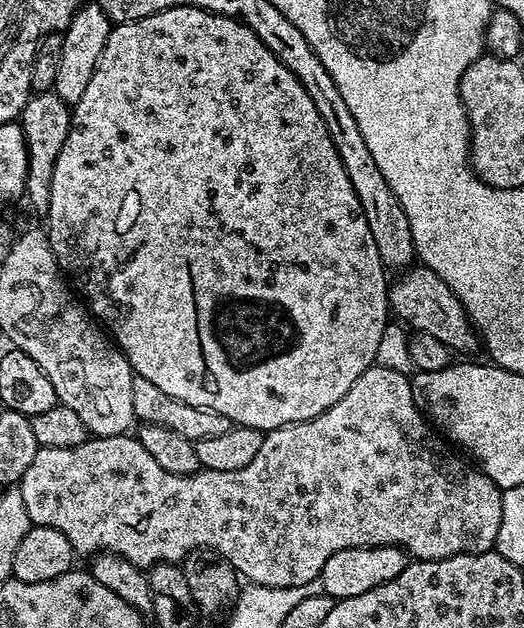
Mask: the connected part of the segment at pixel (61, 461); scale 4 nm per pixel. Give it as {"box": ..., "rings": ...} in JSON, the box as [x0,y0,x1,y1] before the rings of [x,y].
{"box":[17,364,504,587],"rings":[[[374,364],[360,375],[357,383],[349,387],[349,391],[338,403],[326,409],[319,417],[270,430],[263,438],[261,451],[257,451],[257,459],[253,459],[249,467],[241,467],[241,471],[209,471],[200,468],[192,477],[173,475],[173,471],[165,471],[165,467],[158,465],[149,455],[149,451],[141,447],[138,436],[92,436],[77,447],[40,448],[17,488],[21,499],[25,499],[25,511],[32,526],[56,528],[57,531],[61,531],[61,534],[69,539],[76,554],[94,555],[104,551],[116,553],[139,569],[147,571],[151,566],[159,565],[162,561],[182,562],[183,558],[188,557],[194,549],[212,549],[214,553],[220,553],[234,567],[235,572],[252,585],[301,587],[310,581],[319,580],[319,572],[334,553],[353,547],[395,545],[412,558],[421,561],[436,561],[462,553],[492,552],[497,543],[497,533],[501,528],[504,490],[496,487],[493,479],[486,477],[482,469],[468,463],[462,456],[455,457],[454,452],[456,453],[456,450],[432,428],[428,418],[413,403],[413,391],[408,374],[389,371],[389,367]]]}

